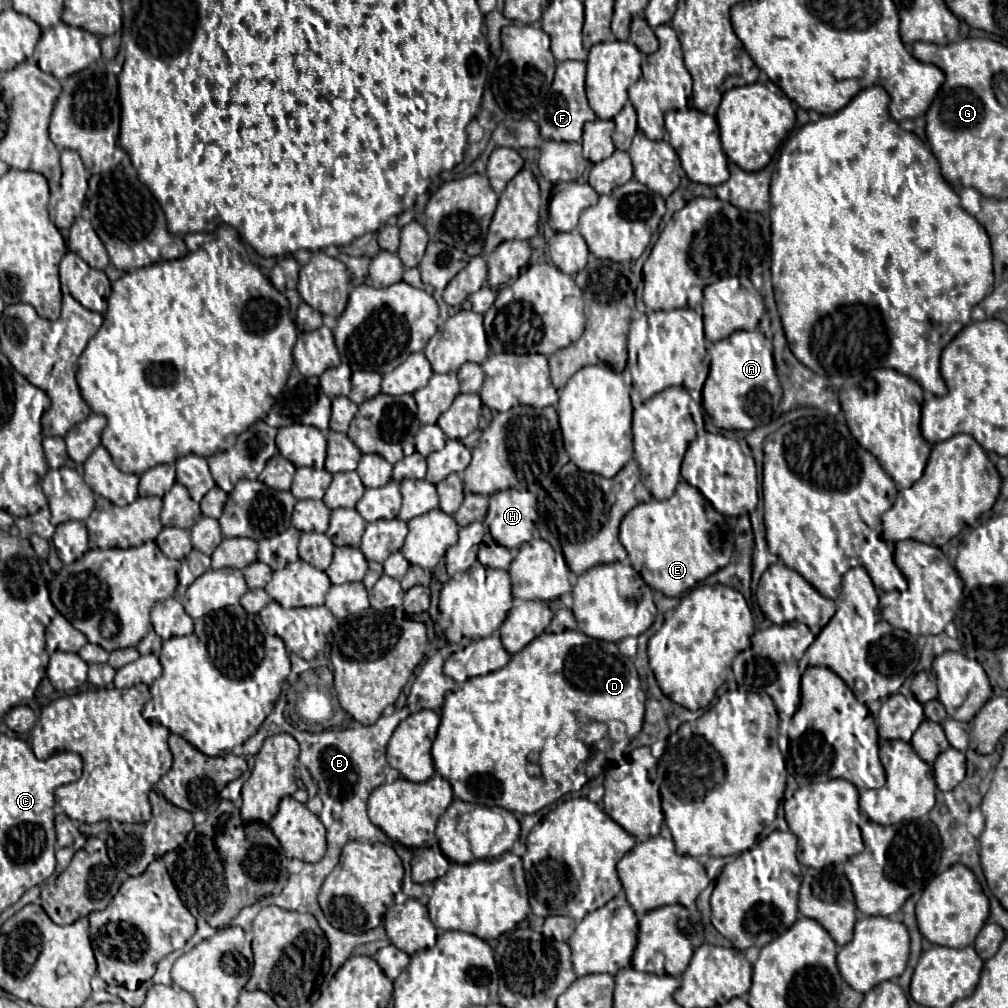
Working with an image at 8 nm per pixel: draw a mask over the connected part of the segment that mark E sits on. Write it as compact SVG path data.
M681 481L675 495L667 501L651 499L649 503L639 503L633 507L621 521L619 541L623 543L631 565L641 573L643 581L651 589L661 591L667 597L679 597L681 593L693 589L697 581L705 580L707 575L729 563L731 535L723 535L723 549L713 549L711 531L715 529L719 515L699 493L699 489L687 481Z

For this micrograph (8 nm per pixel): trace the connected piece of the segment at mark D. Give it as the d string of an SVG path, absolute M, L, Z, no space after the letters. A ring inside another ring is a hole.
M563 631L563 633L543 633L535 641L531 641L523 651L511 655L509 663L503 669L497 669L495 673L487 673L483 677L471 677L461 689L449 691L443 701L441 709L441 725L437 731L437 739L433 741L433 763L437 773L447 779L453 787L453 795L461 801L485 805L485 807L503 807L513 813L537 813L539 809L555 803L563 795L571 791L579 791L587 781L595 779L603 773L603 767L609 760L609 753L613 760L623 757L625 747L631 743L631 739L641 731L643 725L643 713L645 713L645 693L639 683L637 669L629 657L623 657L615 643L599 641L593 637L587 637L581 631Z

